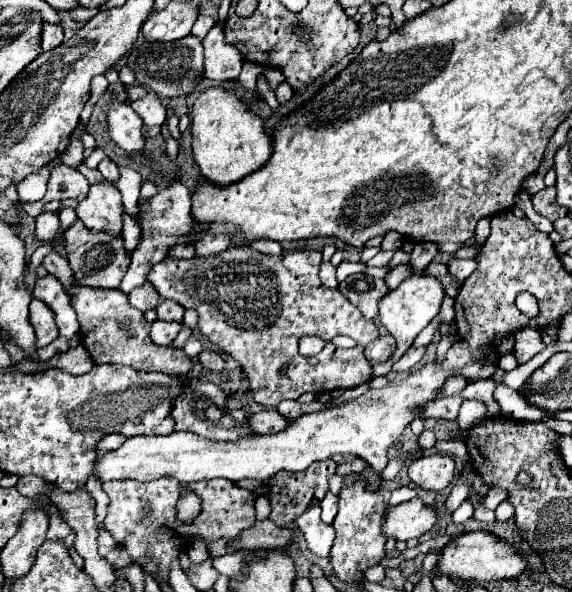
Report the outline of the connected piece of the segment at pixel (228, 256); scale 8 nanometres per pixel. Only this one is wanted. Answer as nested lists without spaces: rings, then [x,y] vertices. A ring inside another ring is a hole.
[[[233,247],[233,249],[227,249],[215,257],[209,257],[209,259],[189,259],[189,261],[179,261],[179,259],[173,259],[173,257],[165,257],[161,263],[153,265],[153,269],[149,271],[149,283],[153,283],[153,287],[157,289],[157,293],[163,297],[163,299],[173,299],[177,301],[179,305],[187,307],[187,309],[195,309],[199,313],[199,331],[215,345],[219,345],[225,353],[229,353],[239,365],[241,365],[241,371],[247,375],[249,379],[249,385],[251,385],[251,393],[253,393],[253,399],[265,407],[277,407],[283,399],[297,399],[299,395],[311,391],[311,393],[323,393],[323,391],[335,391],[335,389],[351,389],[351,387],[357,387],[361,383],[367,383],[369,377],[371,377],[371,363],[365,359],[365,345],[373,339],[379,337],[379,331],[377,331],[377,325],[371,323],[371,321],[365,321],[363,315],[357,311],[357,307],[353,303],[349,303],[337,289],[327,289],[321,279],[319,279],[319,267],[321,267],[321,251],[295,251],[295,253],[283,253],[279,257],[275,255],[265,255],[265,253],[259,253],[251,247]],[[305,335],[315,335],[319,339],[325,341],[325,347],[321,349],[319,355],[313,355],[313,357],[305,357],[299,353],[299,339],[305,337]],[[335,335],[347,335],[351,339],[355,339],[355,347],[353,349],[339,349],[331,343],[331,339]]]

